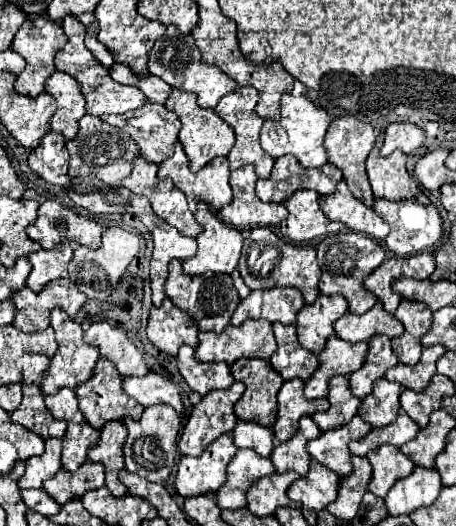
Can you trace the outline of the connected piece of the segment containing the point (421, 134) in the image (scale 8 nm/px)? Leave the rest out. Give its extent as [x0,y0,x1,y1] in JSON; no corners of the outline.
[380,122,426,156]

